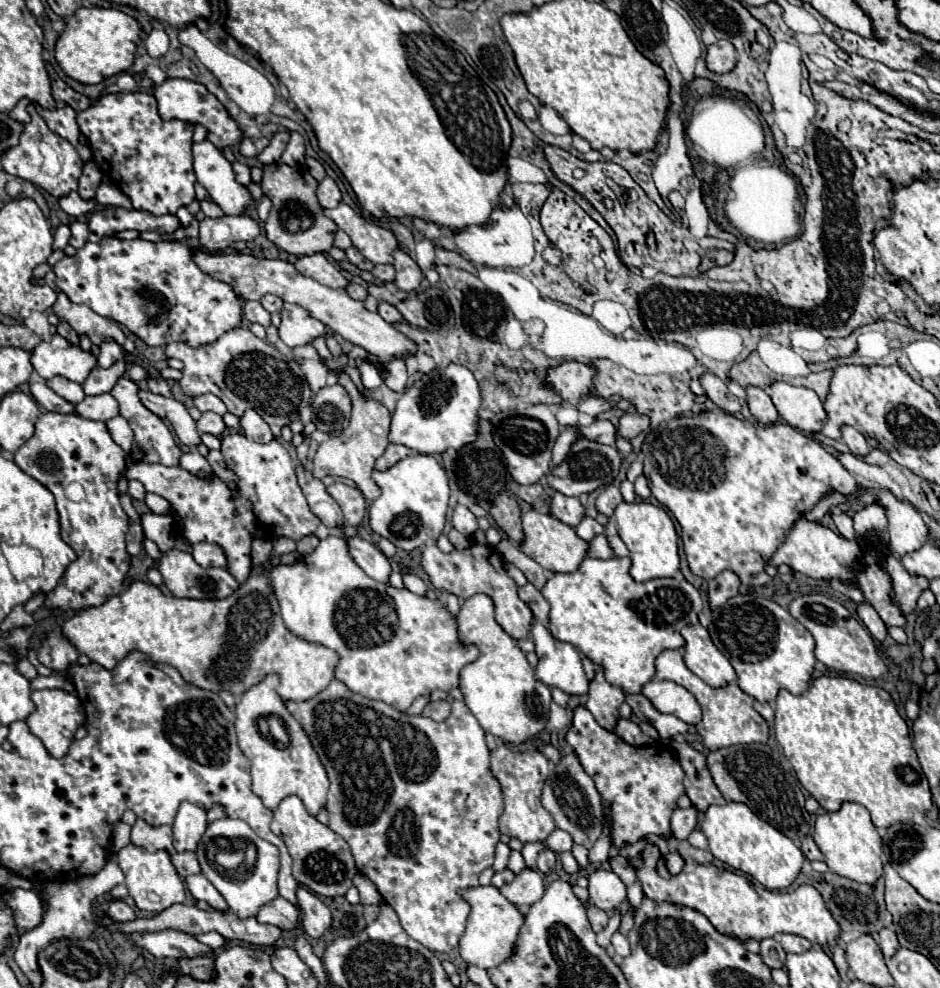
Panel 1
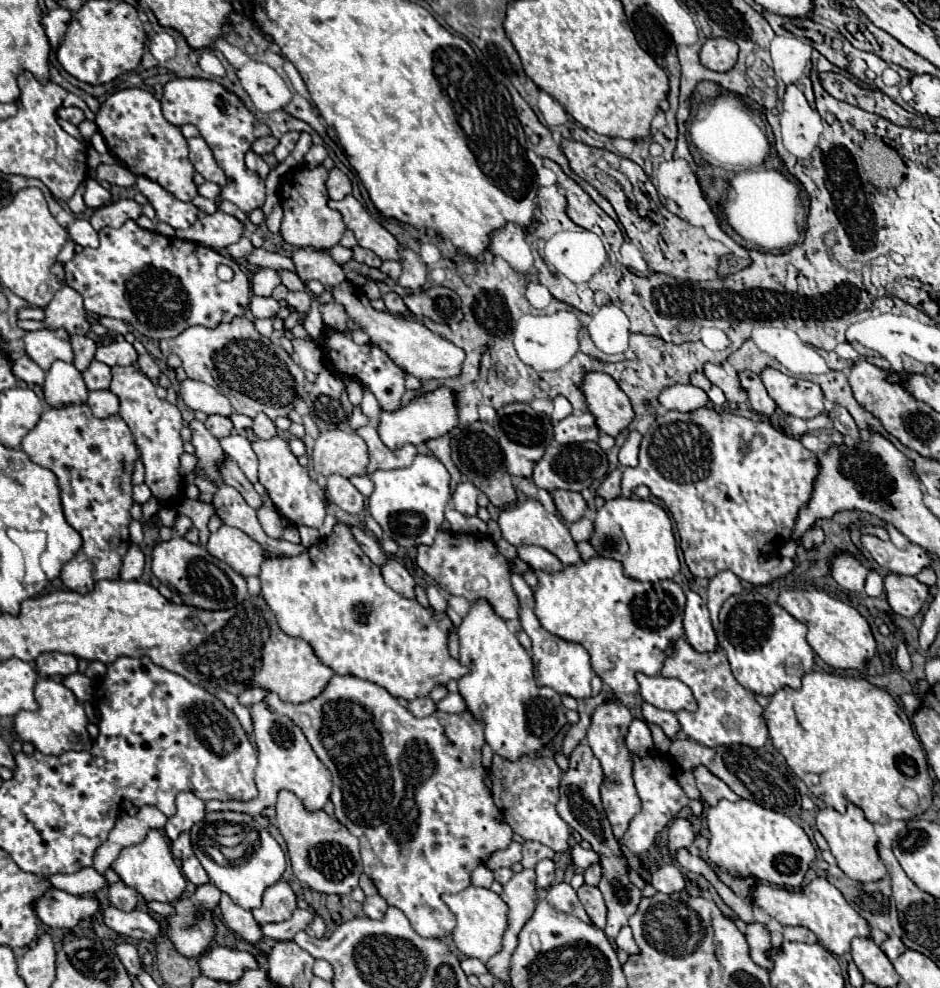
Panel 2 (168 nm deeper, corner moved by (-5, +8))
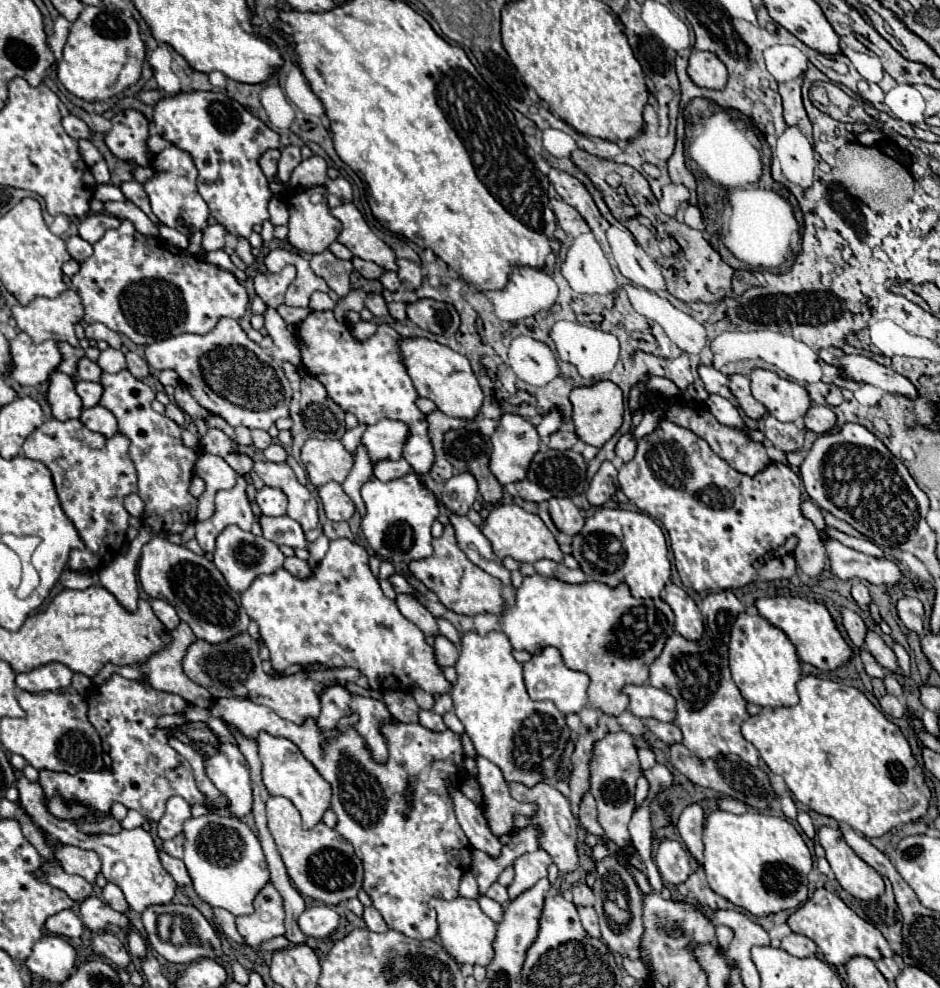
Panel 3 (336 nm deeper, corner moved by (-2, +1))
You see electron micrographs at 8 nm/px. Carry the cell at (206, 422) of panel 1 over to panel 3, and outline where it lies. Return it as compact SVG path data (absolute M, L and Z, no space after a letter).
M208 428L206 436L200 440L200 448L210 454L226 456L228 452L232 452L232 438L218 428Z

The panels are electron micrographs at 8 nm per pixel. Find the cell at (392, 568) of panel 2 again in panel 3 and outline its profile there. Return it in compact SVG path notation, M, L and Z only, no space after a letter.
M396 594L396 606L402 612L404 618L408 618L410 622L414 622L424 634L432 634L438 636L438 626L436 626L436 618L418 602L418 598L414 594Z

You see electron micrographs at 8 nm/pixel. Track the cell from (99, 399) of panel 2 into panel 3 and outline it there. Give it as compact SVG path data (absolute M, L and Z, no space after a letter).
M92 406L90 410L84 410L80 416L82 424L86 428L90 428L92 432L100 432L104 436L112 436L116 434L118 426L116 426L116 418L114 414L110 414L110 410L106 410L104 406Z

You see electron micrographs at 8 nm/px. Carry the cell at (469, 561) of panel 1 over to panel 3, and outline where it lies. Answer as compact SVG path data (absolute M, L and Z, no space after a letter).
M444 526L444 534L440 538L436 538L432 542L432 546L434 546L434 554L430 558L412 560L410 572L428 590L432 590L446 608L450 608L458 614L466 614L466 616L496 614L496 616L500 616L506 606L506 600L502 596L502 582L498 578L486 574L480 566L474 566L474 562L470 562L466 558L466 554L462 554L462 548L458 546L458 540L454 538L454 528Z

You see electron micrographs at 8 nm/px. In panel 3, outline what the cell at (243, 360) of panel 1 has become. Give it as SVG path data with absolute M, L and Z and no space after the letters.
M222 318L208 334L180 334L172 336L160 342L154 342L146 346L146 362L154 366L156 370L176 370L188 392L212 414L222 416L230 426L246 426L246 428L262 428L268 430L278 418L288 416L288 406L292 400L292 386L280 366L278 360L274 360L264 348L260 348L256 342L252 342L246 332L240 328L240 324L232 318Z

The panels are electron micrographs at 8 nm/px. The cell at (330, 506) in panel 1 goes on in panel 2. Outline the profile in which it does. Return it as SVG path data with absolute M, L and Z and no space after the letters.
M351 527L357 543L361 545L361 549L365 551L365 555L375 563L375 565L385 565L387 563L387 555L381 551L381 545L373 539L373 537L367 537L359 527Z

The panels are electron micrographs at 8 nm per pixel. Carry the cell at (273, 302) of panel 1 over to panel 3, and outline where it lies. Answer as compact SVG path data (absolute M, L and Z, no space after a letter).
M286 266L280 274L264 274L264 272L260 272L260 274L254 276L254 288L256 288L256 294L264 302L268 302L268 306L278 308L284 302L286 288L294 278L296 278L294 266Z

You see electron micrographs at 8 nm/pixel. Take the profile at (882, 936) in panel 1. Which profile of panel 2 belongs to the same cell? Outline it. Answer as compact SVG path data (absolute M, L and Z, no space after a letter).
M889 937L887 941L881 943L881 949L883 949L883 953L893 961L893 959L897 959L897 957L905 951L905 945L901 943L899 937Z

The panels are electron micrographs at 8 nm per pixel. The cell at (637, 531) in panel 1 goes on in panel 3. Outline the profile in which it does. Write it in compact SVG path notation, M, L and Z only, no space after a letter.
M598 508L594 516L586 518L584 528L574 536L572 542L572 556L578 560L582 572L598 582L608 586L616 586L618 582L626 582L630 586L632 596L636 598L656 598L670 582L670 560L668 560L668 546L662 534L662 528L646 514L620 510L620 508Z

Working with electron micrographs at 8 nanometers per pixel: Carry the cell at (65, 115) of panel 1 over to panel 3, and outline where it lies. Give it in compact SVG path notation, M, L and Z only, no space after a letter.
M66 116L64 120L62 120L62 126L64 126L64 130L66 130L66 134L68 136L72 136L74 140L80 140L80 138L90 138L92 136L92 132L90 132L90 128L86 126L86 122L84 120L80 120L78 116Z

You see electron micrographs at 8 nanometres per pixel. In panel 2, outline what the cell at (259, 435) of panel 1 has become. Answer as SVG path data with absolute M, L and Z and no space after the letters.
M257 415L253 419L253 433L259 439L271 439L271 437L277 435L277 427L275 427L275 423L267 415Z

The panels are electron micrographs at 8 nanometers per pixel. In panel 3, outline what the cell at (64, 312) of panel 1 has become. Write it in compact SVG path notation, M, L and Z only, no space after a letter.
M64 290L58 298L36 298L28 306L14 306L12 316L18 328L32 336L36 344L44 340L68 342L78 348L78 338L74 334L76 312L84 312L80 298L74 290Z

